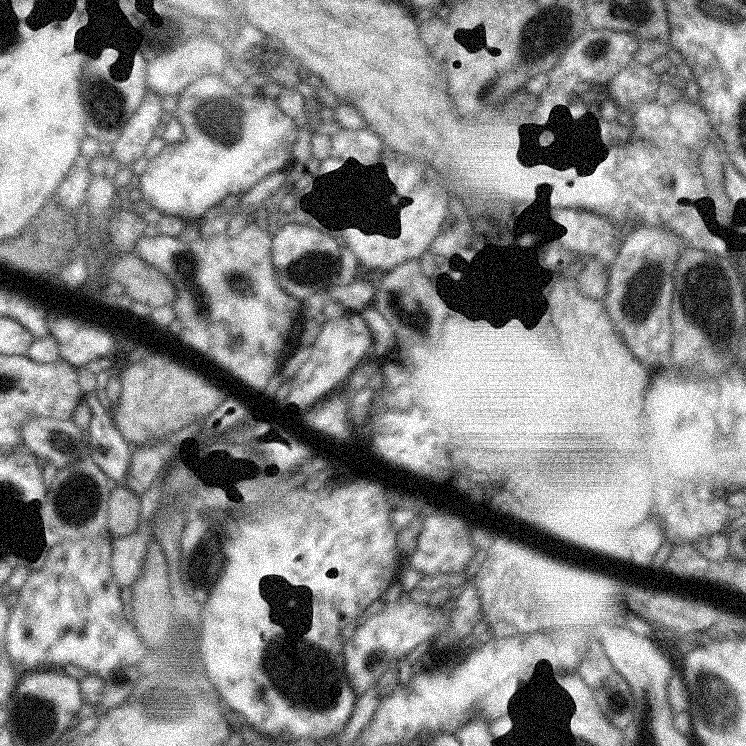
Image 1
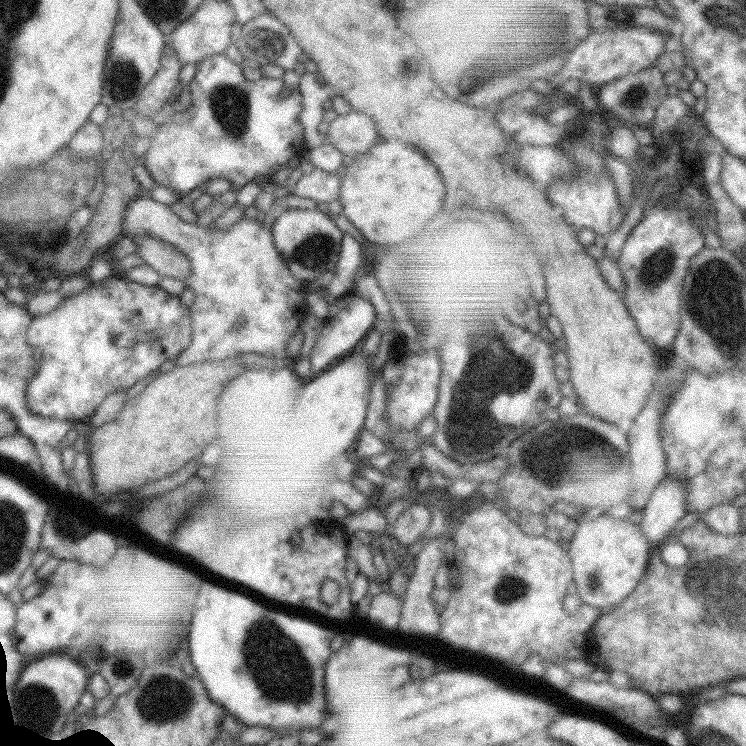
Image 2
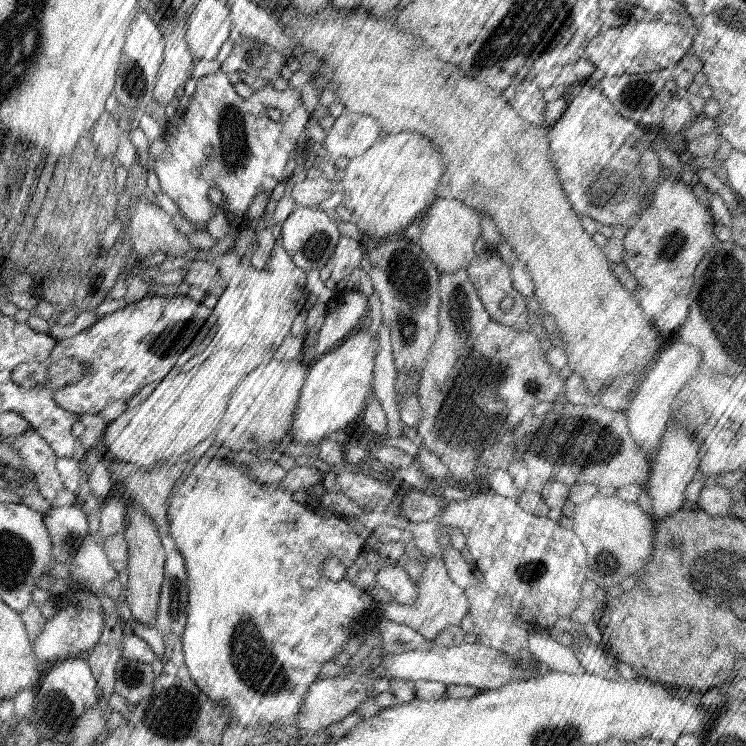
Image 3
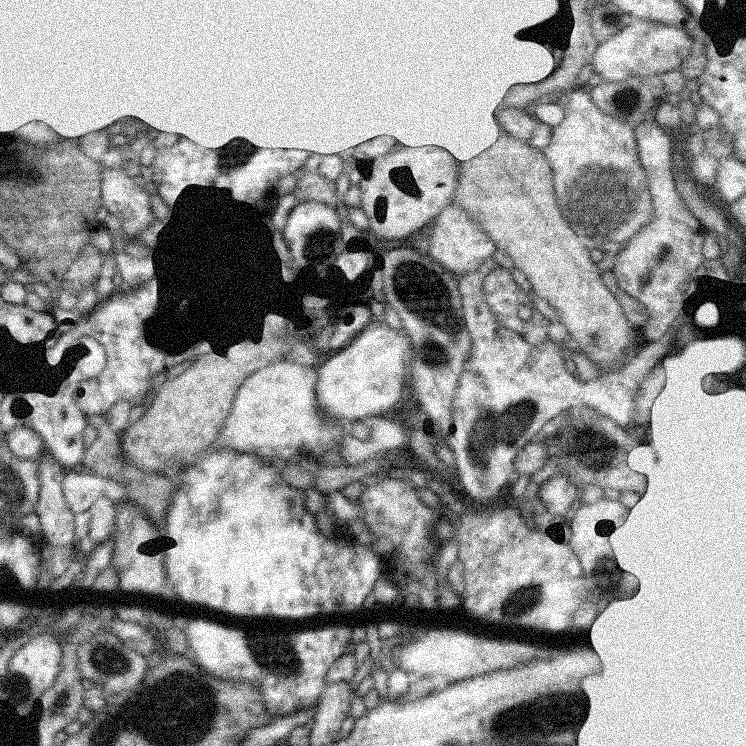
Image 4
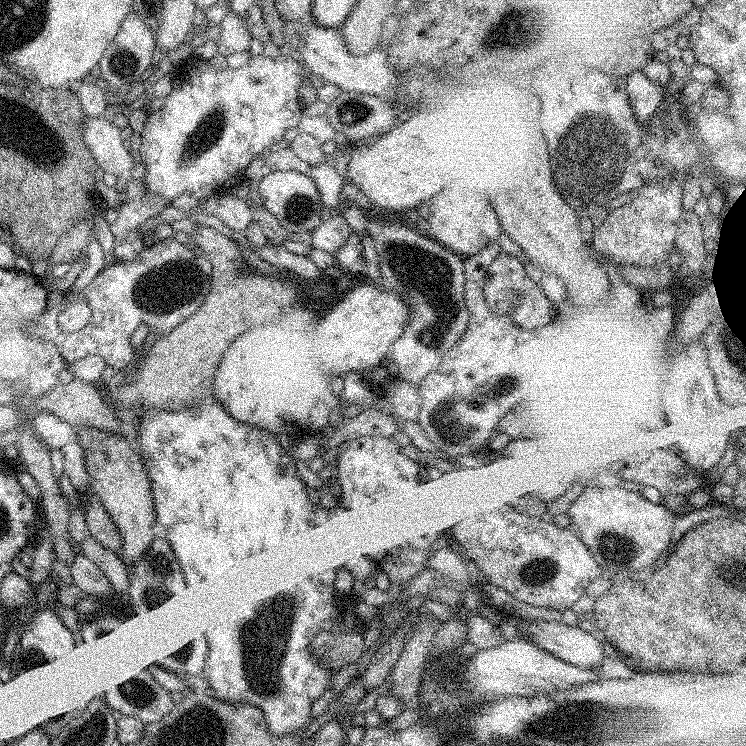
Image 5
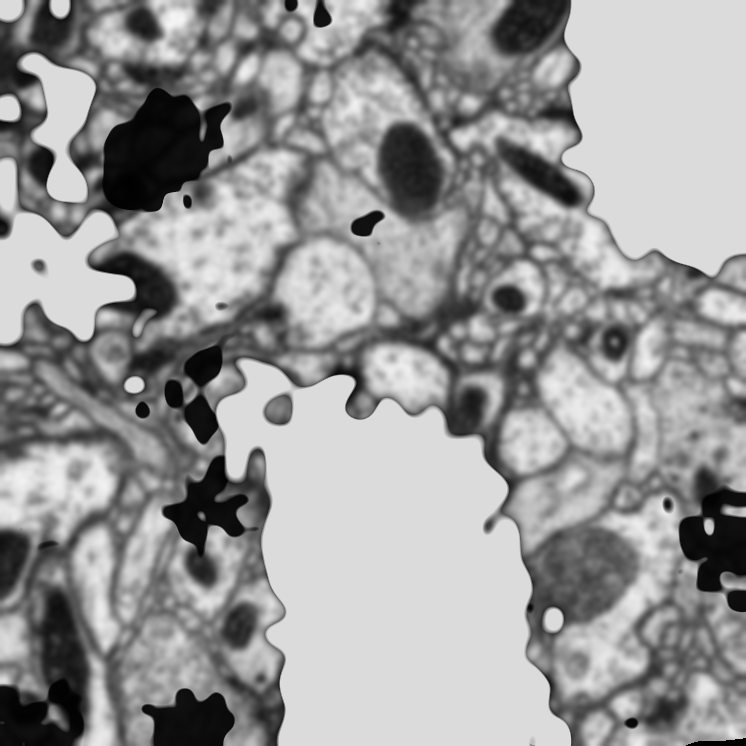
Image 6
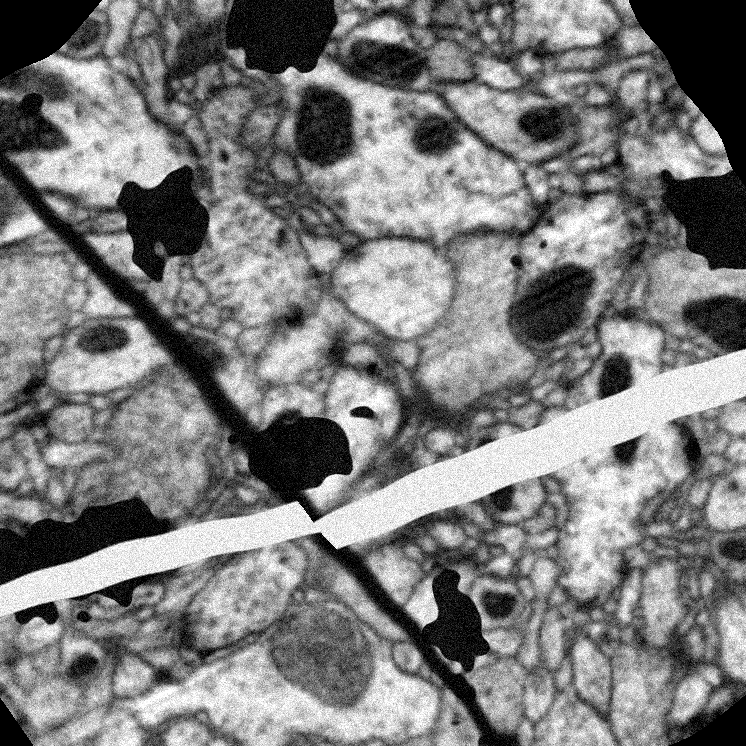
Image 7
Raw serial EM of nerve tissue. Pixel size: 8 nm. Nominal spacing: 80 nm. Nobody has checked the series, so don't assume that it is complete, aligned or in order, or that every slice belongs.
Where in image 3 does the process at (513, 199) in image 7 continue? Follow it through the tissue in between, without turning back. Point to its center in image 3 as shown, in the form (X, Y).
(254, 619)

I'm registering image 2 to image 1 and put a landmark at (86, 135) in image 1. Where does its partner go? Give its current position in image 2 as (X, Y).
(99, 98)

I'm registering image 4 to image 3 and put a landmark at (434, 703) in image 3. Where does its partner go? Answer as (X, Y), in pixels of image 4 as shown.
(402, 700)

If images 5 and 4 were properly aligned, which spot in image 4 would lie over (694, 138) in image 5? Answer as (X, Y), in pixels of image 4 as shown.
(708, 185)

